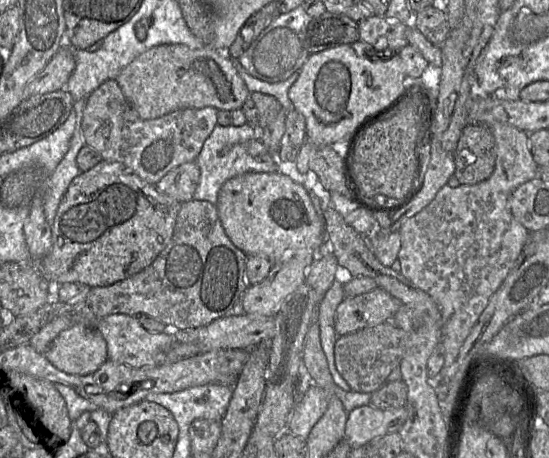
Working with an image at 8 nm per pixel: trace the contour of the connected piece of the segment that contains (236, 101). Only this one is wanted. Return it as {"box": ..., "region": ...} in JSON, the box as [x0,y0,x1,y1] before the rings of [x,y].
{"box":[115,46,250,120],"region":[[[155,46],[137,56],[115,81],[129,104],[144,120],[160,118],[181,109],[213,107],[218,111],[233,111],[241,108],[250,94],[232,59],[212,47]]]}

